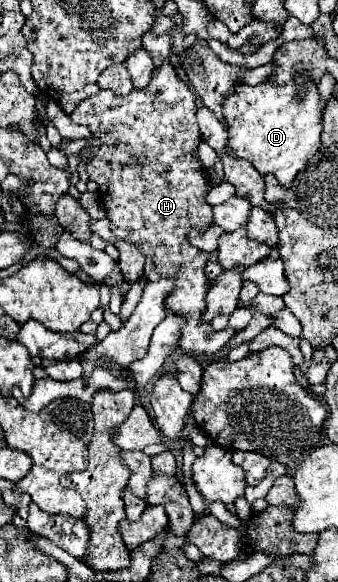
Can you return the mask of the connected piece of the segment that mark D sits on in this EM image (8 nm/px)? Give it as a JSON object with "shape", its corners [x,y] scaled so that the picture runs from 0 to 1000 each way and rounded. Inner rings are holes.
{"shape":[[[769,143],[757,149],[740,146],[704,146],[692,149],[686,163],[675,163],[657,174],[657,201],[675,218],[675,259],[686,270],[734,273],[763,297],[775,301],[811,301],[828,318],[858,321],[876,297],[905,287],[911,270],[935,266],[947,259],[947,229],[953,229],[953,170],[941,160],[941,149],[929,143],[911,146],[911,156],[899,163],[899,174],[876,167],[870,143],[846,146],[811,146],[811,143]]]}

